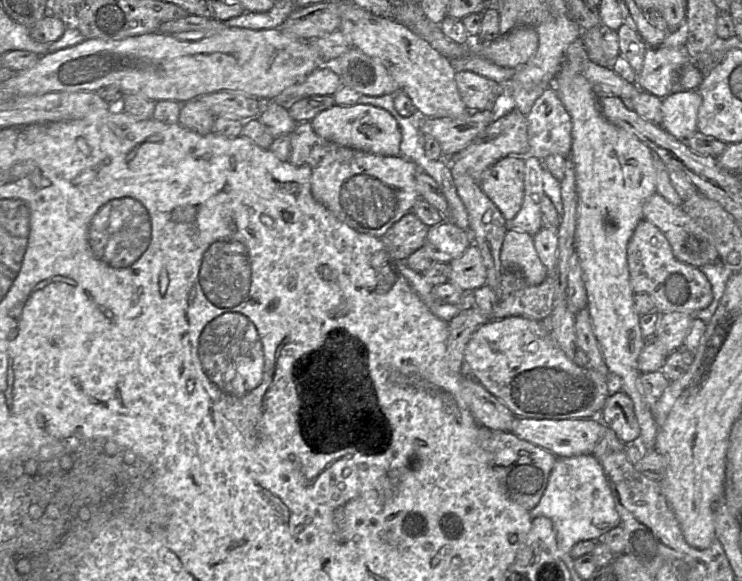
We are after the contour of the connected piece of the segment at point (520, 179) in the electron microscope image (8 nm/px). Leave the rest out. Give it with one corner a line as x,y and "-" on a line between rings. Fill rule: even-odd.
508,156
487,168
479,181
482,191
509,222
521,209
524,197
525,162

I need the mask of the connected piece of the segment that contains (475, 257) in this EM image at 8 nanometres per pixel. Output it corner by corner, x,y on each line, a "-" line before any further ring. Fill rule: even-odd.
472,243
467,250
450,263
449,281
467,293
486,284
487,271
479,248

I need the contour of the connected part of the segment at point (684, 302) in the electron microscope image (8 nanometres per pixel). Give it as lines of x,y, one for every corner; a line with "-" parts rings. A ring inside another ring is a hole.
642,219
627,246
630,285
634,293
646,293
659,313
683,312
695,315
713,300
712,287
700,268
678,261
658,227

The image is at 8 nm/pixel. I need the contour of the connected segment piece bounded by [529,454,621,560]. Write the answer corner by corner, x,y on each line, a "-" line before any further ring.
592,454
558,457
539,503
529,512
532,519
538,516
544,516
553,522
557,533
557,544
562,560
563,553
568,553
576,543
584,540
596,541
601,535
620,525
621,522
603,467

